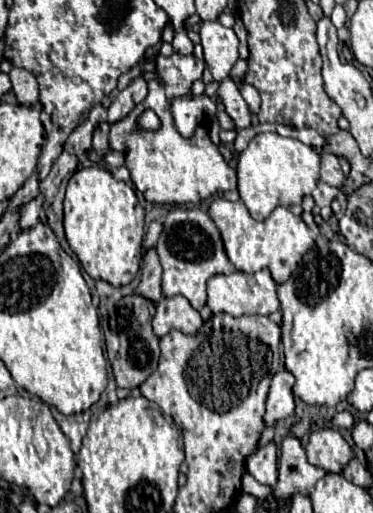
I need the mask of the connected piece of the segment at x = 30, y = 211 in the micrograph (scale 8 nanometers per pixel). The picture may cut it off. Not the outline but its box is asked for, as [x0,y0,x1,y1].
[20,194,44,228]

